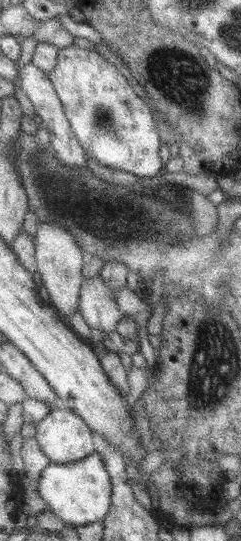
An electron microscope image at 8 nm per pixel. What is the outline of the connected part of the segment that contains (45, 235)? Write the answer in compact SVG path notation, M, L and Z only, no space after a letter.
M43 221L37 223L35 242L35 262L41 282L49 295L49 304L65 315L65 322L76 311L79 302L79 291L83 280L80 271L86 261L85 254L78 247L74 238L63 227Z

